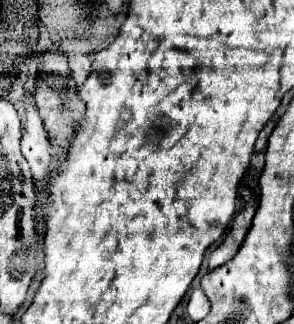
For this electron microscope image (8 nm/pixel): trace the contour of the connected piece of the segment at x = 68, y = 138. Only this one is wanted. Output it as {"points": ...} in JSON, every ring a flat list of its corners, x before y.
{"points":[[48,52,44,56,44,70,38,80,38,90,34,94,38,110,40,110,40,118,48,132,48,140,50,140,50,144,62,148,62,158,68,154,68,148,74,140,78,122,84,118,84,110,86,110,84,102,78,98,76,82,72,78,68,78,66,74,70,74,70,68,68,68,64,56,56,54,56,52]]}

